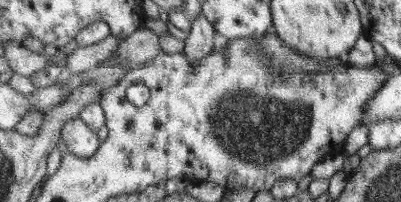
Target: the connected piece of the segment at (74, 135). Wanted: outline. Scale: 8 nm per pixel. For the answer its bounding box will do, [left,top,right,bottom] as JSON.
[63,118,103,158]

